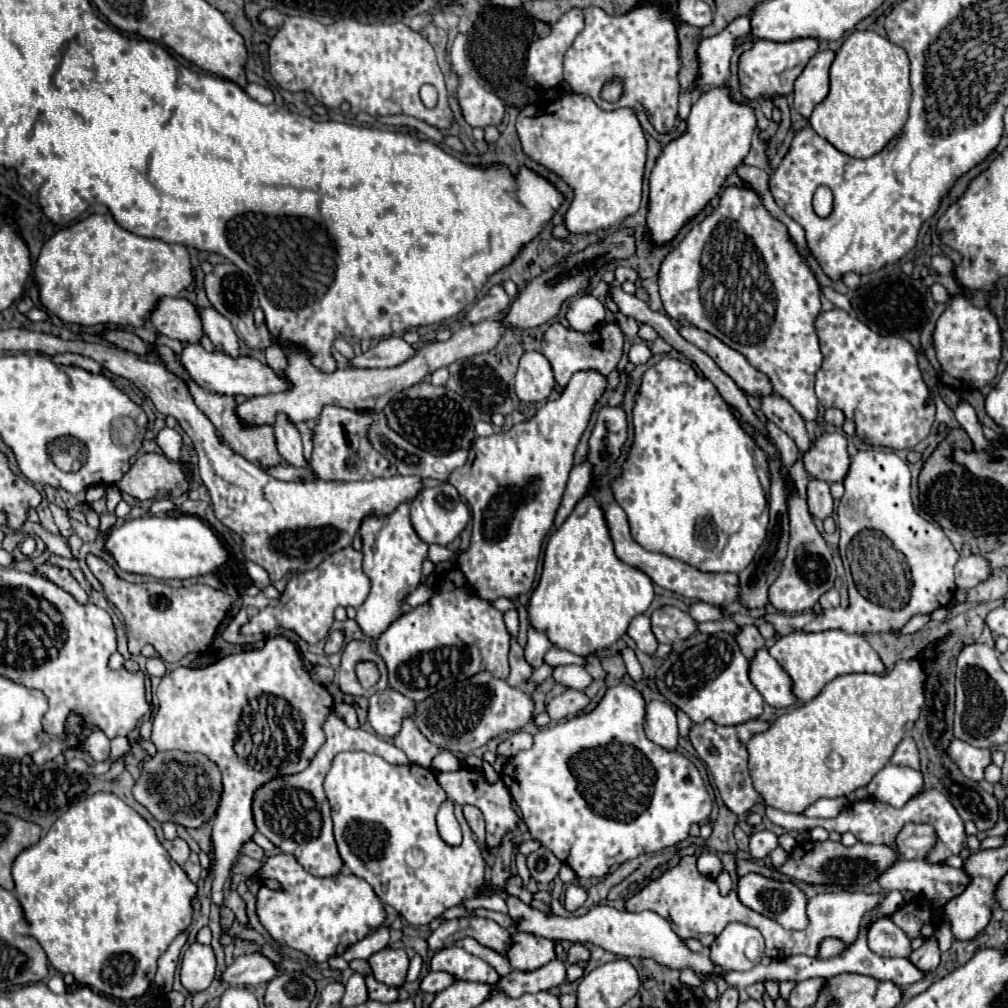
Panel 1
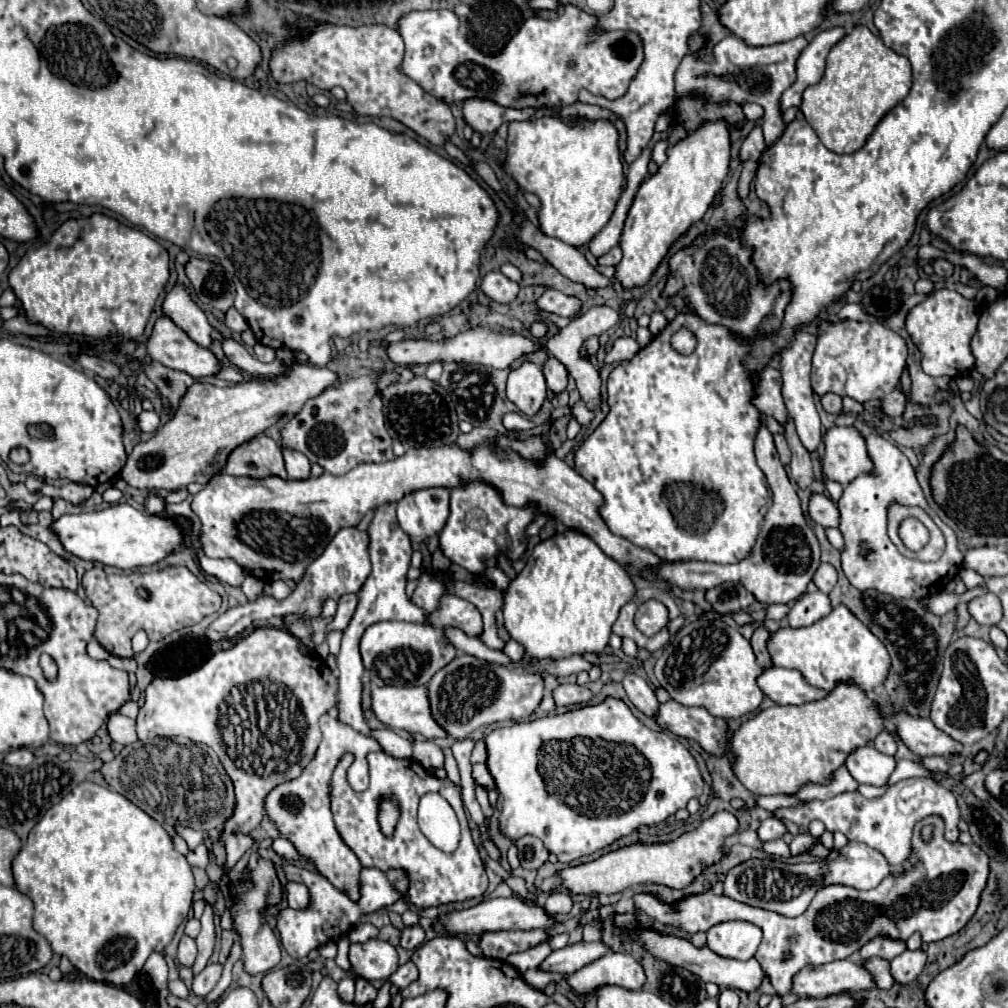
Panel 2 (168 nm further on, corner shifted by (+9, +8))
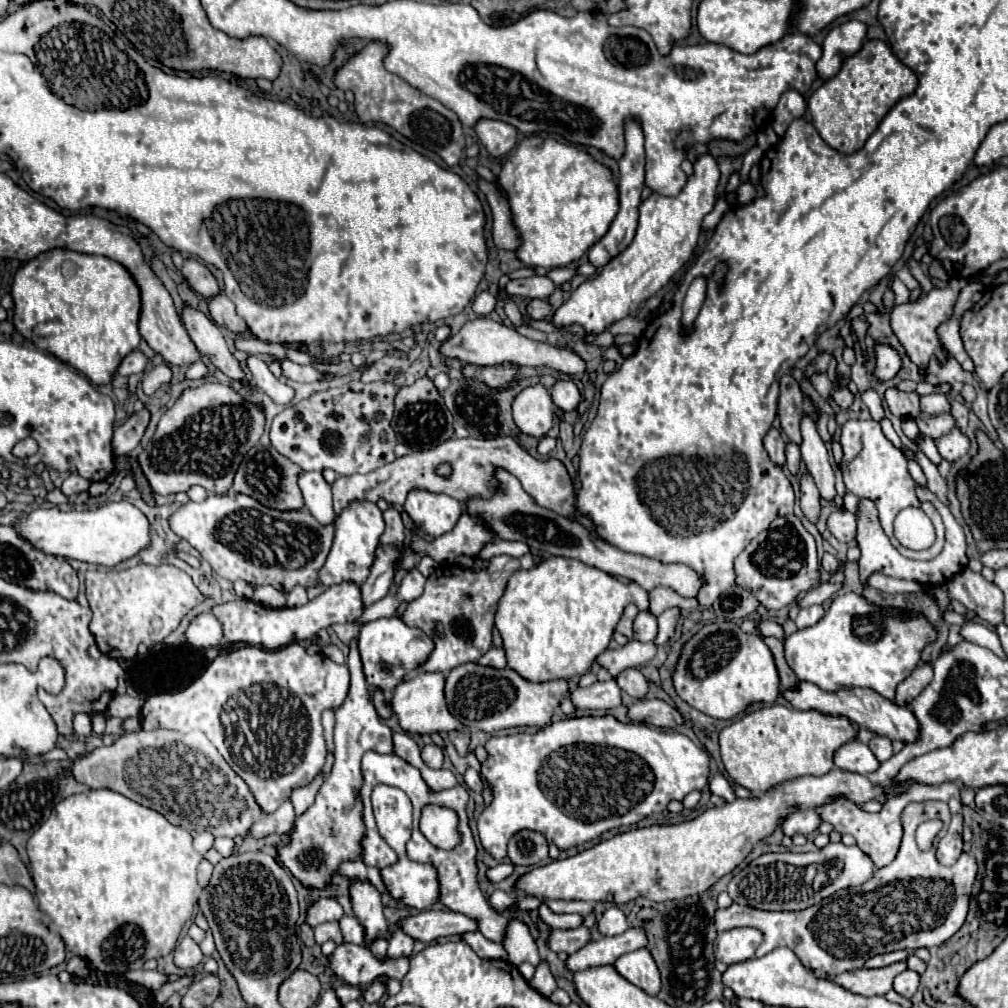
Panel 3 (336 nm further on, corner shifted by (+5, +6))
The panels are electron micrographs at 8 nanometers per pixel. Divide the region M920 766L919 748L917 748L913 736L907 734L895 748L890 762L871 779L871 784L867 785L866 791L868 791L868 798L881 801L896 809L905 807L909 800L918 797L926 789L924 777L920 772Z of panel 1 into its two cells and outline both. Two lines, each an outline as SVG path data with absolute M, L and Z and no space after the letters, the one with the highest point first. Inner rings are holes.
M911 734L905 735L905 738L897 745L890 763L897 766L904 766L911 769L920 770L920 753L919 748Z
M887 763L873 779L871 784L867 785L868 798L881 801L886 805L891 805L892 808L901 809L907 805L907 802L918 797L923 793L925 788L924 777L920 770L907 768L904 766L893 765Z

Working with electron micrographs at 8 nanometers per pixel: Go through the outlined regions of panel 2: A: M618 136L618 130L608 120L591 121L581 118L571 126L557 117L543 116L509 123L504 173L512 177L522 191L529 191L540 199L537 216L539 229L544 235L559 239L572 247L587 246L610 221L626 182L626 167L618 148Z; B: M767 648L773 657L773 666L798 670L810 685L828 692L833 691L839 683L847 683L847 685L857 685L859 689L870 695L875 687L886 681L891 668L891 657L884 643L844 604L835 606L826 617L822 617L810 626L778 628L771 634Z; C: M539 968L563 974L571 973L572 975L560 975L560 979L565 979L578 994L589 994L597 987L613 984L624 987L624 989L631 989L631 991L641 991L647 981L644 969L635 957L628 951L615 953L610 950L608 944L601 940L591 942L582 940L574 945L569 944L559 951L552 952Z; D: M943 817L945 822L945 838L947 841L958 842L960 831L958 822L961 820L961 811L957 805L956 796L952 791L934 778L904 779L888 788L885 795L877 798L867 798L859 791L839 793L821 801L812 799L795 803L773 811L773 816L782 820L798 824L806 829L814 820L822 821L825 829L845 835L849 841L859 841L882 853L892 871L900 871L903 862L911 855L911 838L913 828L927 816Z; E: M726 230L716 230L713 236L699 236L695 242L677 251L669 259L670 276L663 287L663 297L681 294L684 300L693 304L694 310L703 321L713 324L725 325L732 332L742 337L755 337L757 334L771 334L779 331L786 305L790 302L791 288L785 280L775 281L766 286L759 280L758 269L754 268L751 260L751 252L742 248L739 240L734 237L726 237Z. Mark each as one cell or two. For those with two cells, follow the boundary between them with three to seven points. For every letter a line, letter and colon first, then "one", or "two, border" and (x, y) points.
A: one
B: one
C: two, border (610, 950), (590, 962), (571, 973)
D: one
E: one

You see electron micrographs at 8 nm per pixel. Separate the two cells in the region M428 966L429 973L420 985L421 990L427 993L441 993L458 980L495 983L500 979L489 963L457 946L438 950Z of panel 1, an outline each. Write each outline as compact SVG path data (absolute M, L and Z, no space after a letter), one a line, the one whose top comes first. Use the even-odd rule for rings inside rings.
M457 946L438 950L428 966L433 971L451 973L462 981L495 983L500 979L489 963Z
M429 970L429 973L421 980L420 988L424 992L437 994L450 987L450 985L456 984L457 981L451 973Z

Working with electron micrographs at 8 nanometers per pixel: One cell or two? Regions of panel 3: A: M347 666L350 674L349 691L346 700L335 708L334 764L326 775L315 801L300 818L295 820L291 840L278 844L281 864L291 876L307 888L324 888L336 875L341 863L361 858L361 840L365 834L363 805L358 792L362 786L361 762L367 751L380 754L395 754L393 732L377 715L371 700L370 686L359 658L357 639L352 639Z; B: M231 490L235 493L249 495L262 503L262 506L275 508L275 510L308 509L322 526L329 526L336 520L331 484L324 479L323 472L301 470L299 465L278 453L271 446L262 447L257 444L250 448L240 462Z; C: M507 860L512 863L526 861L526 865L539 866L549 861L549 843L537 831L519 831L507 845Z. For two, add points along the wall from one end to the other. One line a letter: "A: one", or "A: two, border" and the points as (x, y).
A: one
B: two, border (300, 469), (296, 481), (305, 507)
C: one

